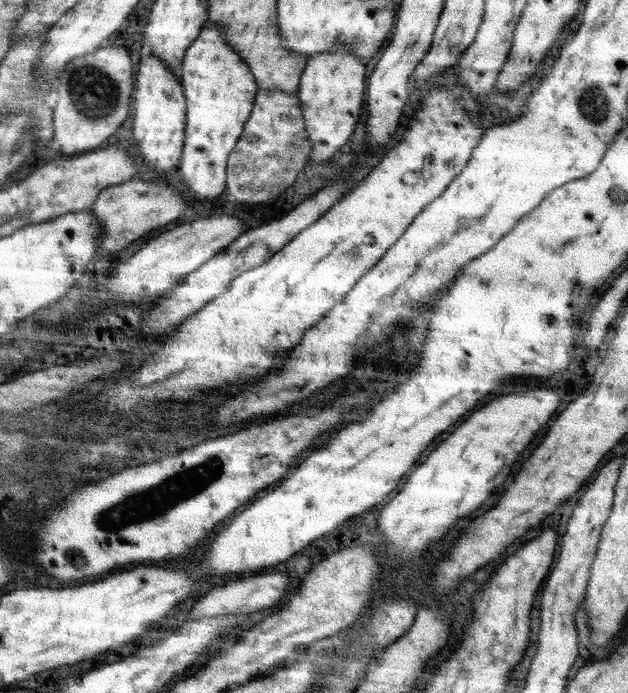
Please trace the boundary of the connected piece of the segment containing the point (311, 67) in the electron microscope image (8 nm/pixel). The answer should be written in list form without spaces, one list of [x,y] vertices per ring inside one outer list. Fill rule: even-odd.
[[[344,46],[326,50],[307,59],[299,82],[298,99],[306,122],[308,140],[313,143],[311,162],[320,164],[334,156],[353,135],[359,121],[365,116],[364,78],[366,61],[354,56]]]

